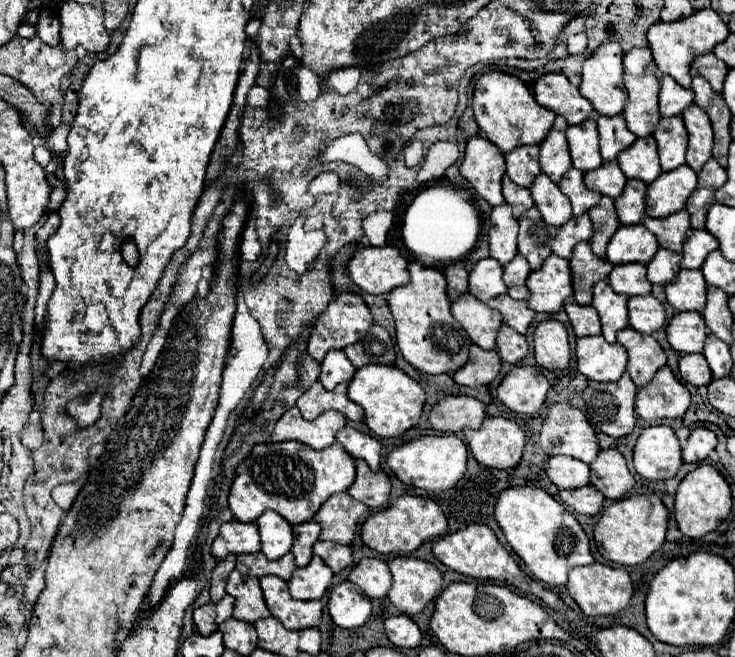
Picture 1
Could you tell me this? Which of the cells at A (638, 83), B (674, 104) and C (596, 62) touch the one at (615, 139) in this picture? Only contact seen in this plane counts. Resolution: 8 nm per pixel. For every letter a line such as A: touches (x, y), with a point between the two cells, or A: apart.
A: touches (628, 126)
B: apart
C: touches (608, 115)

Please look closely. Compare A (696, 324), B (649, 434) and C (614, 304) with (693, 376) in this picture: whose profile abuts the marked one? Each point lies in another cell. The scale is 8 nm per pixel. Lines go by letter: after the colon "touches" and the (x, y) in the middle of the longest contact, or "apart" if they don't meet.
A: touches (691, 353)
B: apart
C: apart

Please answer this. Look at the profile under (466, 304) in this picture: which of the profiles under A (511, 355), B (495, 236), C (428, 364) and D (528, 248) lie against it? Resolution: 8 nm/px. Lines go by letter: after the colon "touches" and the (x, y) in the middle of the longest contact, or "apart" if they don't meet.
A: touches (496, 336)
B: apart
C: touches (459, 323)
D: apart

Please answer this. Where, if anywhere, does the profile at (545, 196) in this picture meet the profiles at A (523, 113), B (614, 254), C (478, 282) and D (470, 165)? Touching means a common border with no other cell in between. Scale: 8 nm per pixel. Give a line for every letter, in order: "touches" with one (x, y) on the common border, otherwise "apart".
A: apart
B: apart
C: apart
D: apart

